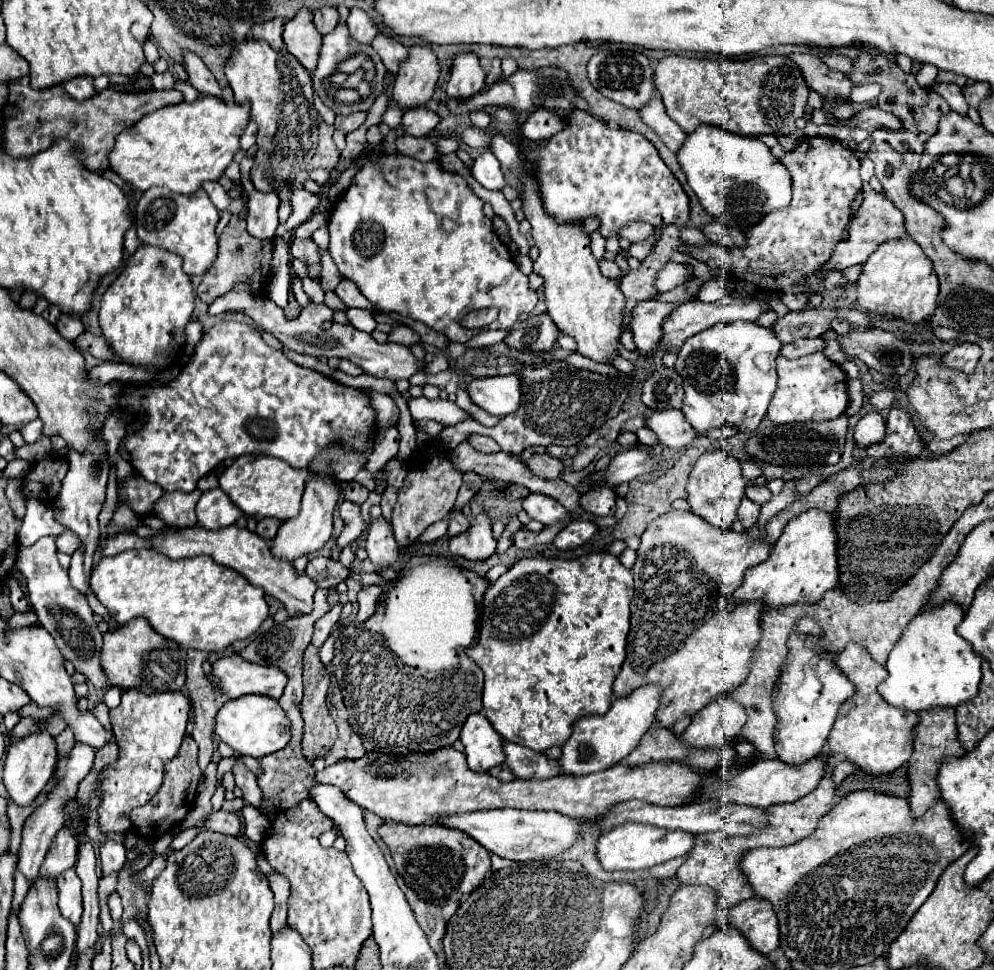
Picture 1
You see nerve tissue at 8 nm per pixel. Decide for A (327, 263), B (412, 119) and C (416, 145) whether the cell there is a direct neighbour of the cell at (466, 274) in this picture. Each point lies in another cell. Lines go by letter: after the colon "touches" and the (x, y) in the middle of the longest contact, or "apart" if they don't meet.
A: touches (335, 263)
B: apart
C: touches (411, 156)

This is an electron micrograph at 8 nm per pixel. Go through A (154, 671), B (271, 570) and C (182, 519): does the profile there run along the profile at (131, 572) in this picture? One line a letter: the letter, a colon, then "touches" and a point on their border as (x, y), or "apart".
A: touches (155, 630)
B: touches (215, 561)
C: apart

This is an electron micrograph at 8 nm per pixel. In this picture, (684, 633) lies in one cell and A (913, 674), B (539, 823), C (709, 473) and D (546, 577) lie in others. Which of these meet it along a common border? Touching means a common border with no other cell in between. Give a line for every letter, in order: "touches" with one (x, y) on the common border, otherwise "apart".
A: apart
B: apart
C: touches (708, 521)
D: touches (628, 632)

